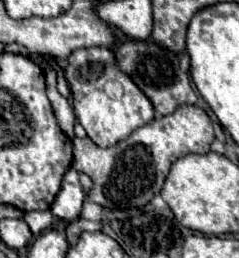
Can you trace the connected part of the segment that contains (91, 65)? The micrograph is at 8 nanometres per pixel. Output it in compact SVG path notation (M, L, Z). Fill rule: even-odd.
M81 48L69 56L65 78L73 94L73 110L87 136L97 146L113 146L135 128L153 120L153 106L145 94L115 66L115 54L107 48Z

